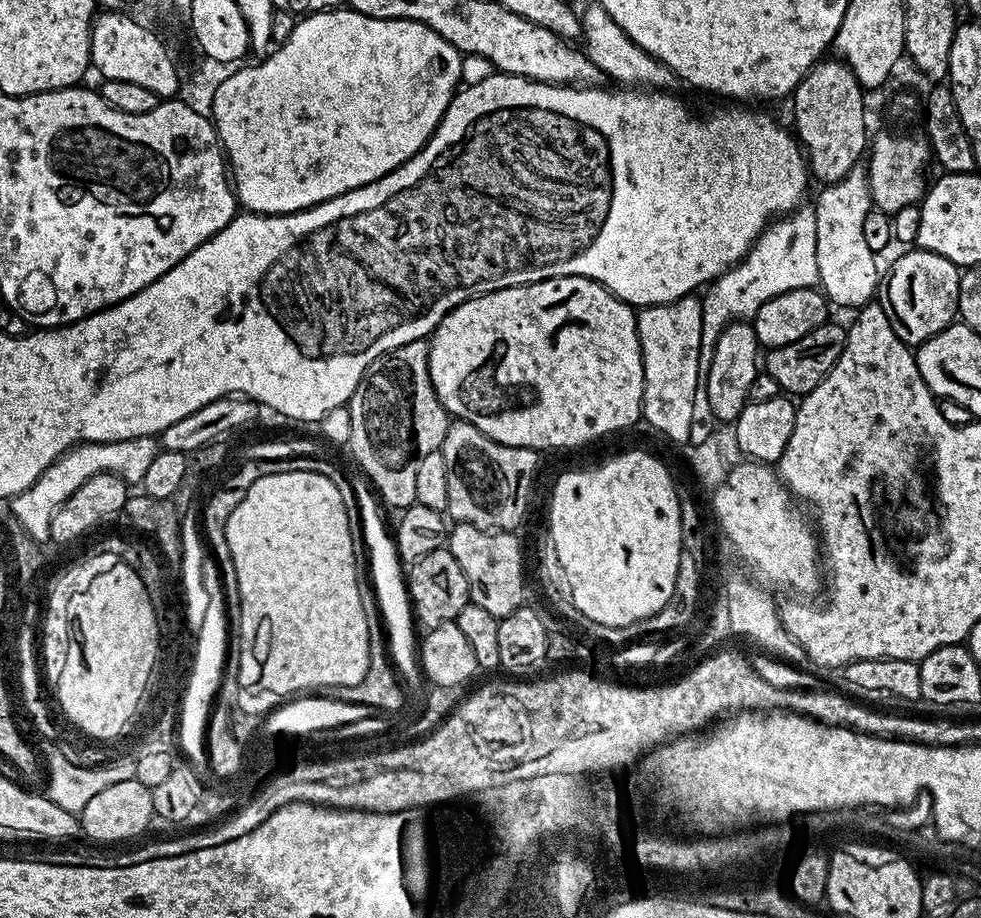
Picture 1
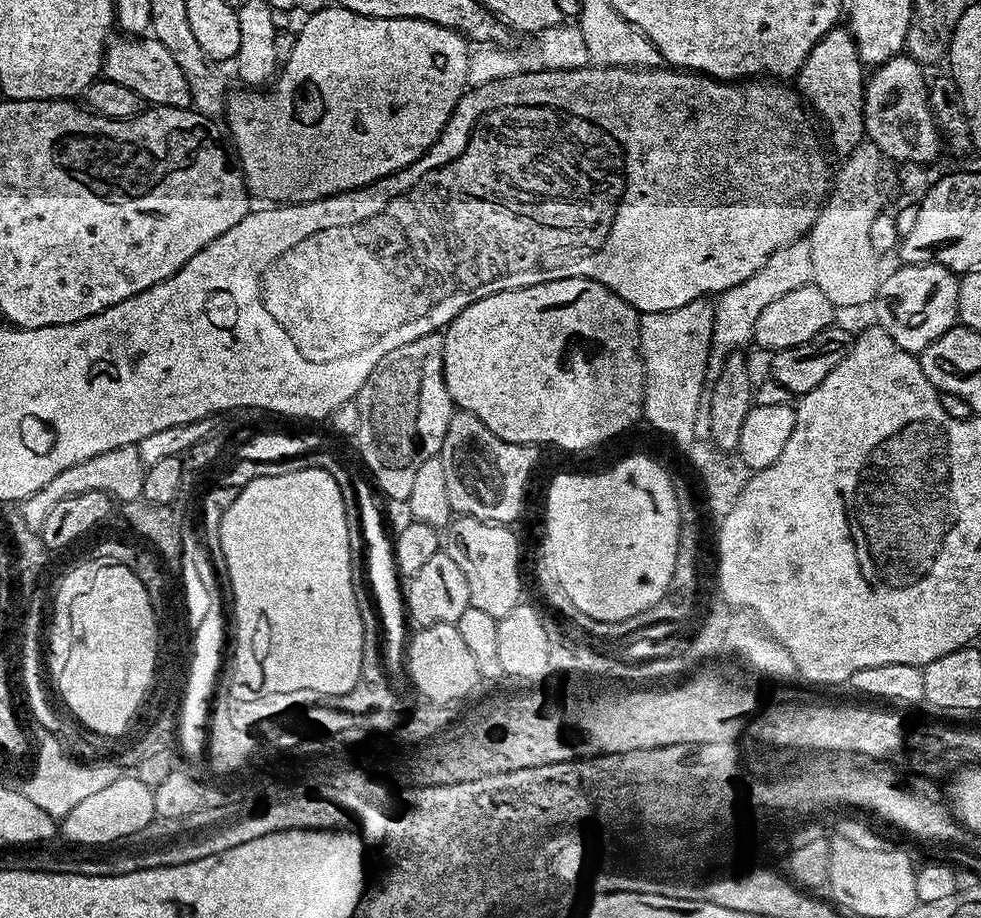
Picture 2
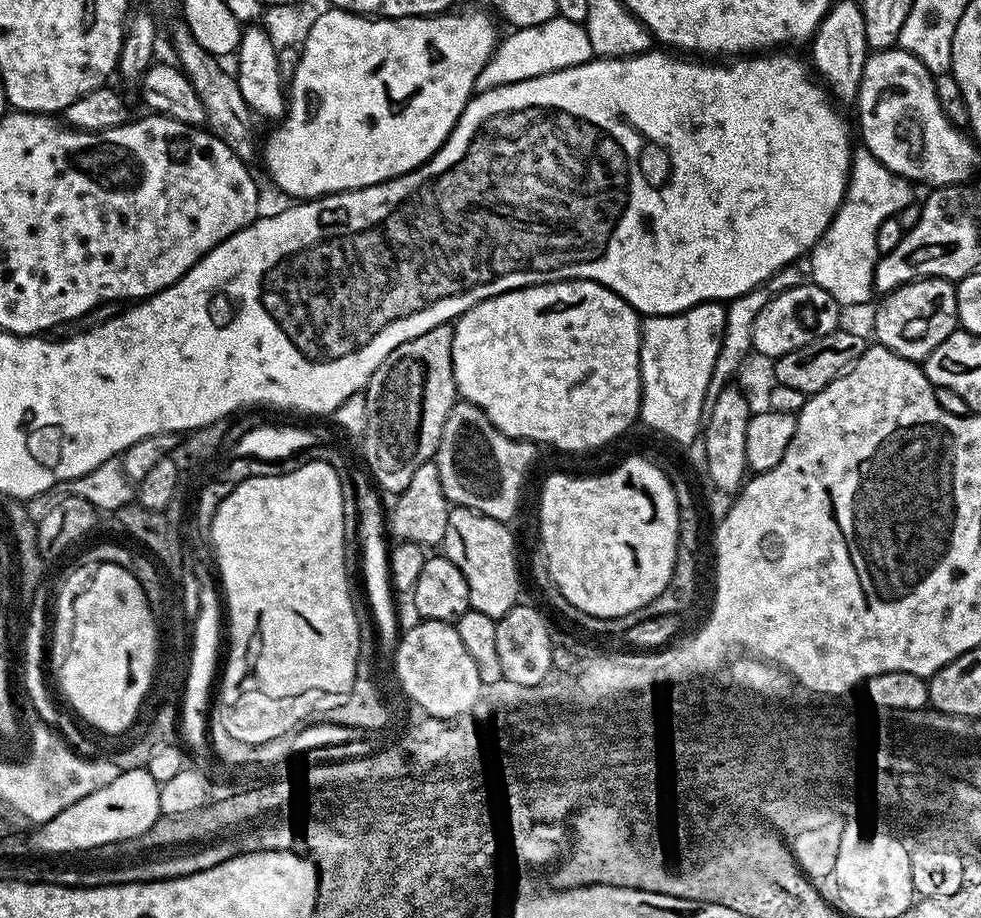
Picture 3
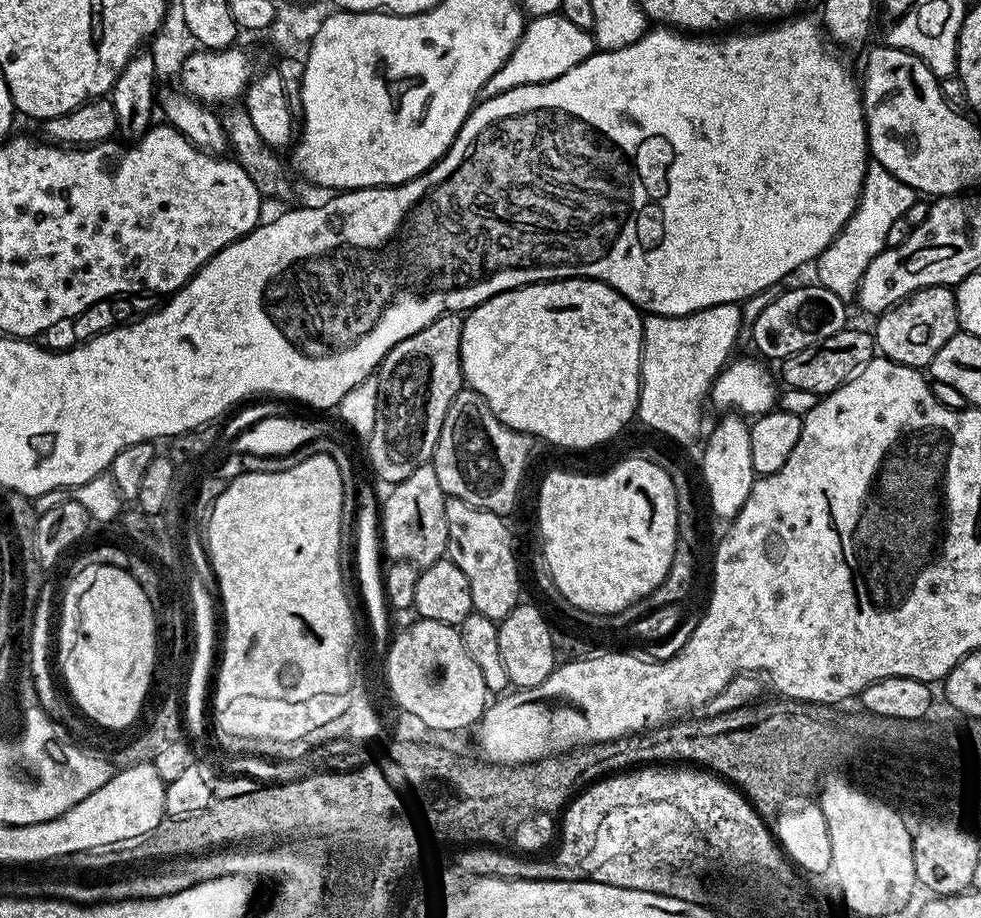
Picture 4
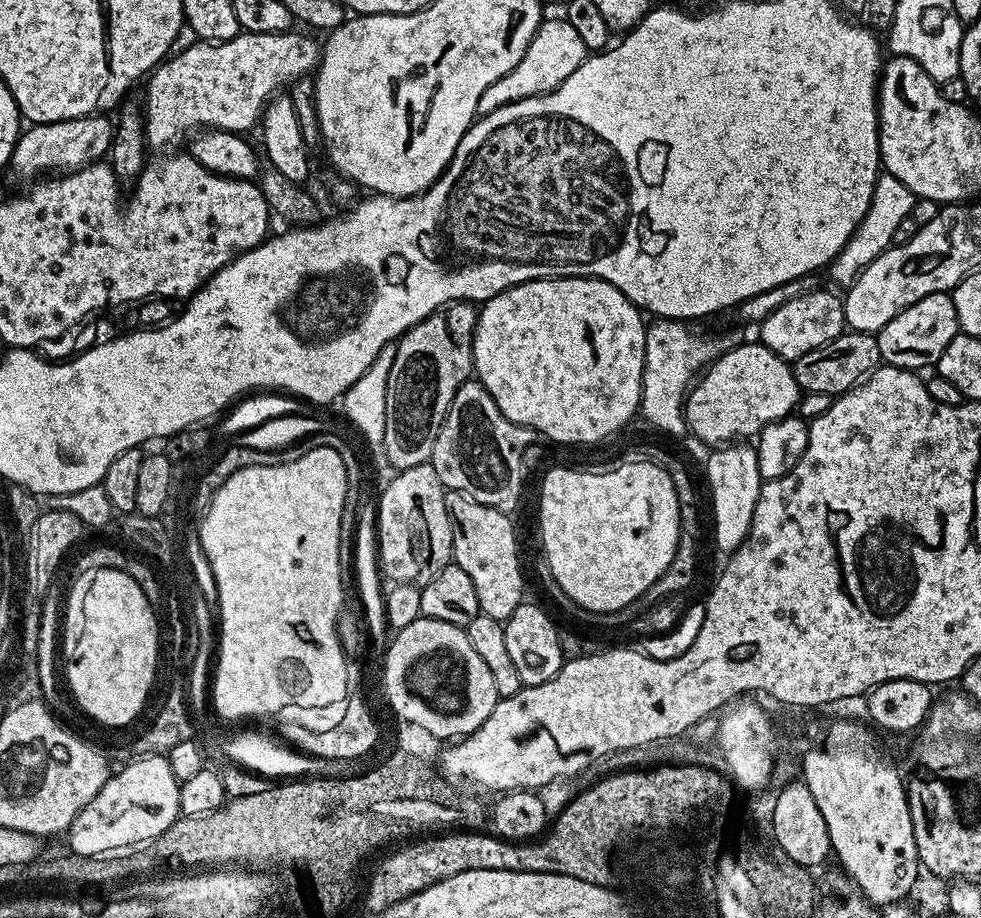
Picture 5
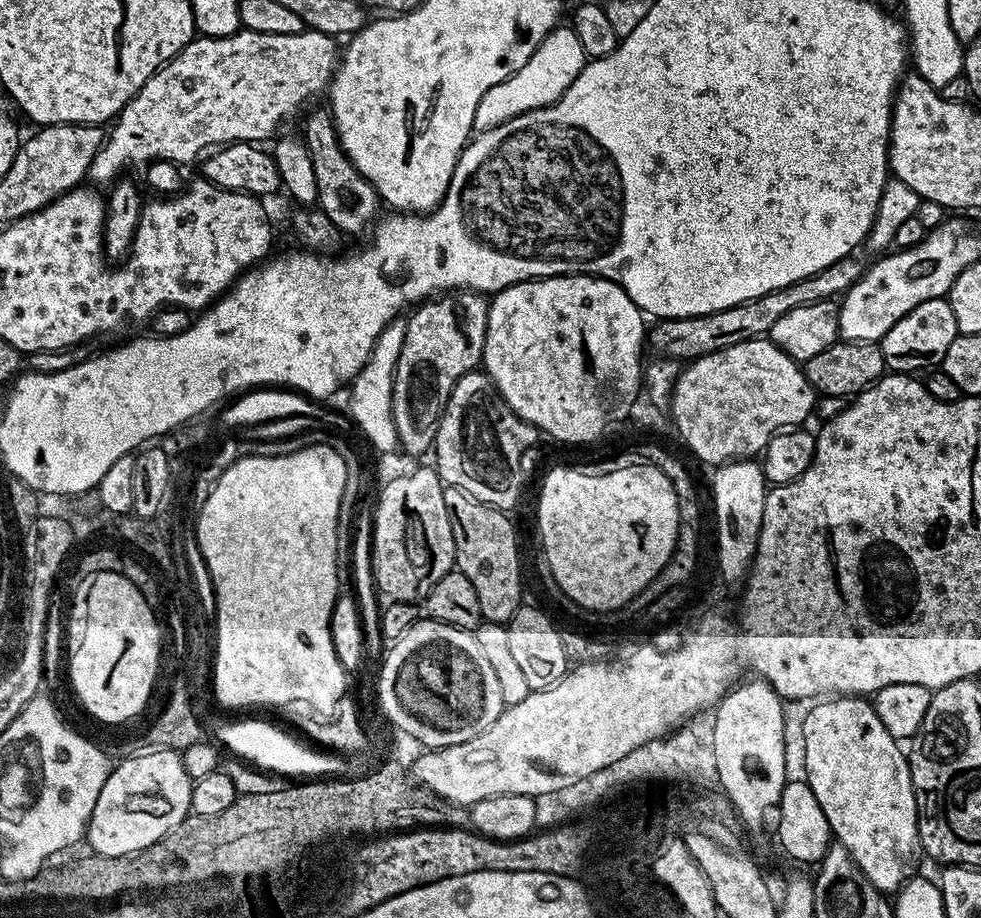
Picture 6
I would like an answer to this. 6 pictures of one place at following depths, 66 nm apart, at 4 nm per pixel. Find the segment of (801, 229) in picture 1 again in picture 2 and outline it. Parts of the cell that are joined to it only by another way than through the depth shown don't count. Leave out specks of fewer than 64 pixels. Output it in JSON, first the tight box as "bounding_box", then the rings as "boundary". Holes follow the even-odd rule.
{"bounding_box":[708,239,812,362],"boundary":[[[807,239],[796,240],[793,244],[788,244],[774,254],[770,254],[766,266],[762,266],[762,270],[758,270],[738,286],[719,293],[715,297],[712,306],[714,326],[712,327],[712,345],[708,351],[709,361],[722,362],[731,352],[743,347],[744,336],[745,340],[751,337],[752,327],[758,314],[762,314],[762,310],[766,310],[766,306],[770,306],[770,302],[774,302],[774,298],[778,298],[782,294],[790,294],[790,290],[798,290],[798,286],[811,283],[812,263]]]}

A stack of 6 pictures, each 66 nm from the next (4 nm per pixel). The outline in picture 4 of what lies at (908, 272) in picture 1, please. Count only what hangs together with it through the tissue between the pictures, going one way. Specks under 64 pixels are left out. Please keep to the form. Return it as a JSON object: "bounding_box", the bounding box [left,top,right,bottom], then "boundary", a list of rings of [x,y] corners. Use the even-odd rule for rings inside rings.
{"bounding_box":[874,286,960,370],"boundary":[[[948,286],[918,290],[906,297],[901,304],[879,313],[877,320],[880,321],[874,327],[874,335],[879,355],[921,370],[931,365],[934,354],[938,354],[938,350],[942,350],[942,346],[946,346],[946,342],[950,342],[950,338],[960,328],[956,294]]]}

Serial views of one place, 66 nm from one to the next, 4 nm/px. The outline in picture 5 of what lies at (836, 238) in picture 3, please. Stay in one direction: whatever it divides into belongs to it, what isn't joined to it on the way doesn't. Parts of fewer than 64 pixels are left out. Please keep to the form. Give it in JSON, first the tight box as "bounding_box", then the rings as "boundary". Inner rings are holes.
{"bounding_box":[830,174,917,286],"boundary":[[[881,174],[878,177],[870,208],[866,210],[862,222],[858,222],[858,226],[846,242],[846,246],[831,262],[830,271],[832,271],[834,283],[850,286],[864,273],[864,268],[870,266],[870,262],[874,262],[874,258],[878,258],[886,249],[893,247],[894,229],[902,221],[911,217],[912,207],[917,198],[906,185],[898,182],[898,178],[887,174]]]}

